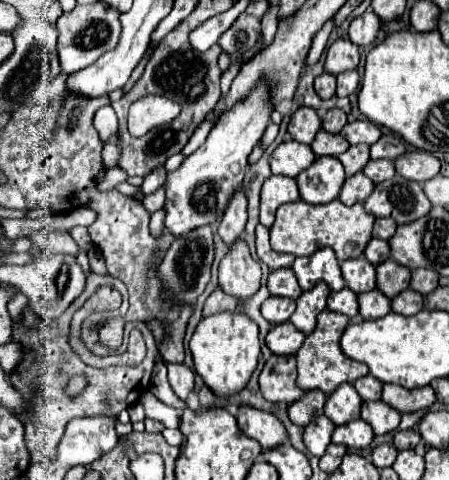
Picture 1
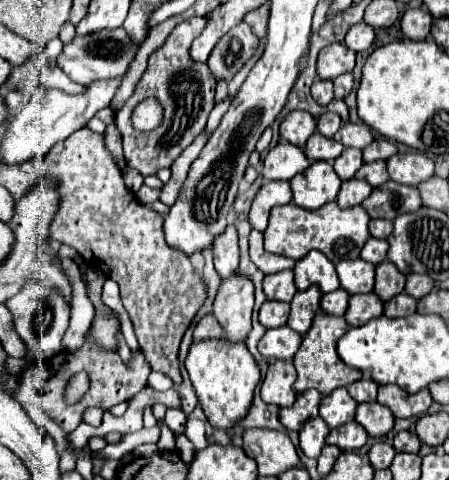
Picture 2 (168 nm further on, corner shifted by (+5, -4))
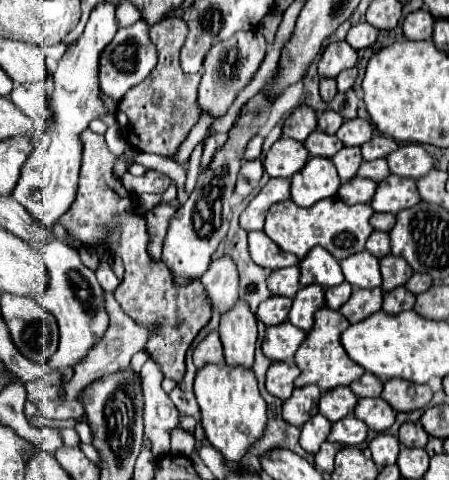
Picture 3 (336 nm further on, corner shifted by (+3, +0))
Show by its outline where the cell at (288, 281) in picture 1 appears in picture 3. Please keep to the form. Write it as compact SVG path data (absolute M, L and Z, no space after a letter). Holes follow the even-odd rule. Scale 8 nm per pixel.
M287 267L287 269L275 269L267 277L267 287L273 295L283 295L283 297L295 297L299 291L299 267Z

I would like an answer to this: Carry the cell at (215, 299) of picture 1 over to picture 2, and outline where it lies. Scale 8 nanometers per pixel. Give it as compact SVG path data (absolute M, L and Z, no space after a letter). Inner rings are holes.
M207 313L195 327L193 331L193 341L201 341L201 339L207 339L207 337L221 337L223 335L223 327L217 323L215 315Z

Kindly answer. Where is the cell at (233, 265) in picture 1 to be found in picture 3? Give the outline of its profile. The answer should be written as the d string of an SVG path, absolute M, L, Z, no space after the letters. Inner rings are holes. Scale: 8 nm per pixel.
M237 301L229 313L221 315L219 335L225 349L225 363L229 367L251 369L255 361L257 319L245 301Z

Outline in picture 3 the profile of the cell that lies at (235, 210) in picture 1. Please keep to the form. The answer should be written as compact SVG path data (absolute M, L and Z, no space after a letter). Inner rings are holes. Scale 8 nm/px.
M221 257L213 261L207 269L207 273L201 277L201 283L205 287L207 299L211 301L211 307L217 315L227 313L237 303L237 285L239 285L239 273L235 263L231 263L229 257Z

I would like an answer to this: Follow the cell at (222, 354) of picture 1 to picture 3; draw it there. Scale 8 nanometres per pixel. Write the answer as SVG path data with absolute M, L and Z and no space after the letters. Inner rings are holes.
M207 365L197 373L195 395L201 409L205 439L223 455L225 461L241 461L249 447L263 437L267 425L267 405L259 395L253 371L243 367Z

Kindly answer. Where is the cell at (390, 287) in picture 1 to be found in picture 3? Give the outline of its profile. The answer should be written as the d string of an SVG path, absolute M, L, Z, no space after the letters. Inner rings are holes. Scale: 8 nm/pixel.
M387 255L381 259L381 275L383 275L383 291L391 291L395 287L401 287L407 283L407 279L413 275L413 269L407 265L405 259L399 259L395 255Z

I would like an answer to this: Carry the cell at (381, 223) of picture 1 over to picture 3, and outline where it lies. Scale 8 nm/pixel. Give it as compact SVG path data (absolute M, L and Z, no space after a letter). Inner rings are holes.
M373 213L371 225L377 231L391 231L391 227L395 225L395 215L393 213Z

